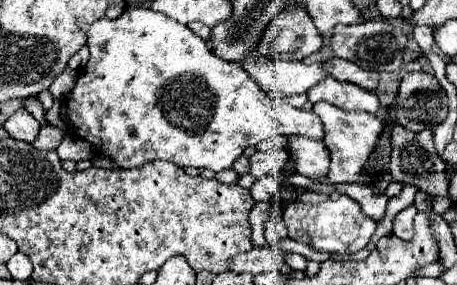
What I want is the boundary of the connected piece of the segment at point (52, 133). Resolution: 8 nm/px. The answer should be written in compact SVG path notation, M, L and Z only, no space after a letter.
M45 125L45 127L39 129L39 135L37 135L37 139L33 141L33 147L35 147L35 149L53 151L53 149L59 147L61 139L63 139L63 131L61 131L61 129L57 129L57 127L53 127L53 125Z

